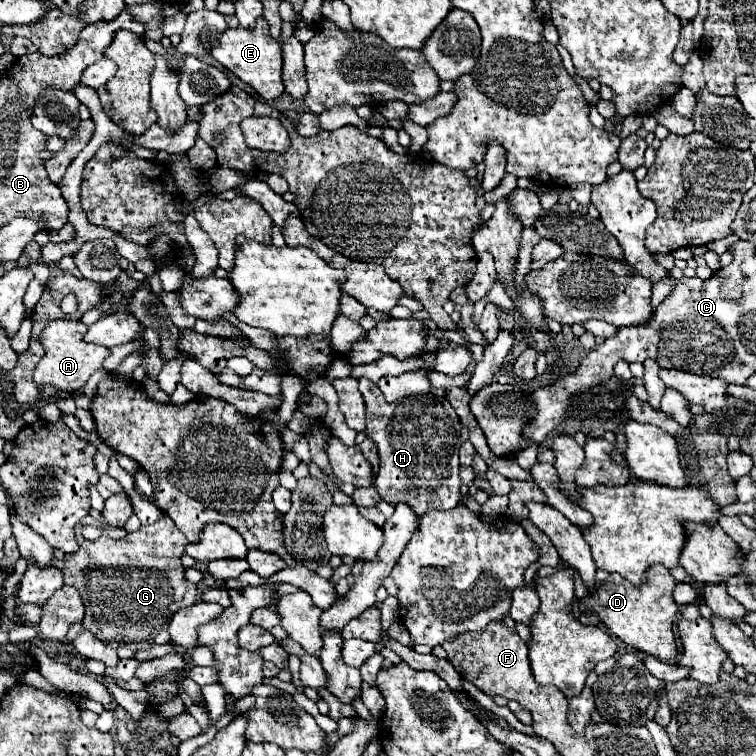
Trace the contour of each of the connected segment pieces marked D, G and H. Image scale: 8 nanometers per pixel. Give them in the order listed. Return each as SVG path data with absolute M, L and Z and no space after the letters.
M652 566L640 586L630 584L620 574L610 574L608 580L604 580L598 586L598 592L588 594L580 600L582 608L592 608L600 620L608 626L608 630L618 636L624 644L646 652L658 660L672 662L678 654L676 638L674 638L674 618L678 612L678 604L672 598L672 590L676 586L676 580L672 578L668 568Z
M90 516L76 526L80 550L76 554L66 554L66 560L62 562L54 560L54 566L64 574L64 584L76 588L84 600L86 616L82 628L106 644L130 644L134 650L168 644L170 616L192 606L198 594L196 584L186 582L184 566L180 564L180 556L188 544L186 536L168 520L168 516L162 516L156 524L140 526L140 530L122 540L106 536L86 540L82 528L86 524L98 526L96 522L88 522L88 518Z
M360 378L360 392L366 402L366 434L378 448L380 472L374 486L380 496L390 502L406 502L424 514L430 508L452 510L460 502L460 464L458 446L460 438L460 418L446 398L428 394L426 402L406 402L388 404L368 378Z

